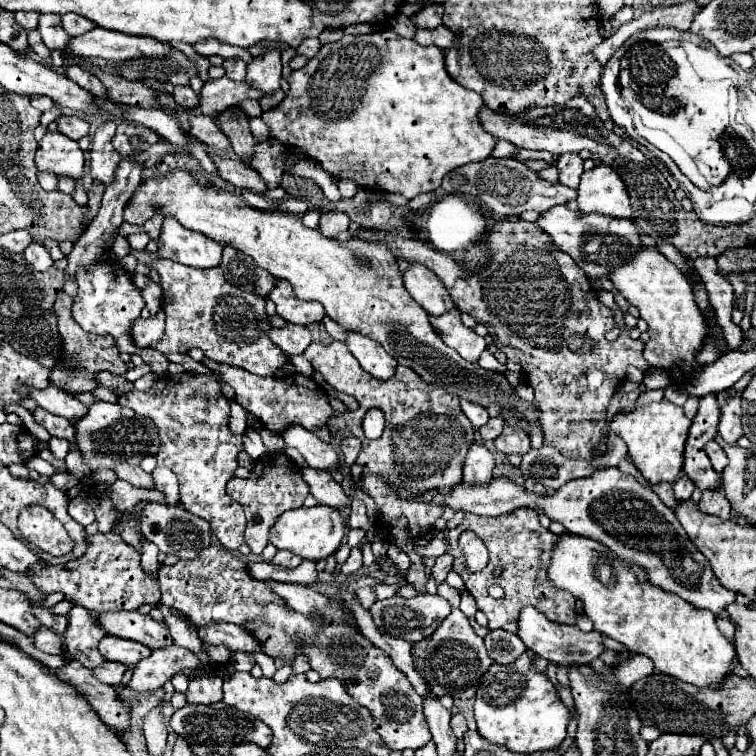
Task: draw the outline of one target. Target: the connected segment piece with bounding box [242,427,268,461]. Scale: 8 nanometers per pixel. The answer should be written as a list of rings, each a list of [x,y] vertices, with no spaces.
[[[248,427],[246,429],[246,433],[242,435],[242,441],[244,441],[244,451],[256,461],[256,459],[260,459],[260,457],[264,457],[268,451],[266,451],[266,447],[264,447],[264,443],[262,443],[262,439],[260,439],[260,433],[256,431],[256,429],[252,429],[252,427]]]

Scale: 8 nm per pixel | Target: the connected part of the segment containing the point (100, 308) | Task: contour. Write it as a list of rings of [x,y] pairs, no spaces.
[[[100,261],[100,263],[90,265],[86,271],[78,271],[76,283],[78,283],[78,295],[76,295],[74,307],[72,307],[74,321],[88,333],[112,335],[116,341],[116,347],[122,353],[140,355],[152,373],[164,375],[168,371],[168,365],[170,365],[166,355],[152,349],[152,347],[138,347],[132,339],[132,325],[140,317],[140,311],[144,307],[144,299],[140,295],[140,289],[130,281],[130,275],[118,263],[108,265],[108,263]]]

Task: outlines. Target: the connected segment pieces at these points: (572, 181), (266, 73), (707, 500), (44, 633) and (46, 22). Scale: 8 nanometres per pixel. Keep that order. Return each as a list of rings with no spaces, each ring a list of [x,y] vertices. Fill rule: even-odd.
[[[564,153],[558,163],[558,181],[570,189],[578,189],[578,181],[582,175],[582,159],[578,153]]]
[[[268,51],[260,57],[254,57],[252,63],[248,63],[246,83],[254,89],[260,89],[264,95],[272,95],[280,89],[282,79],[282,63],[280,63],[280,51]]]
[[[724,489],[716,491],[706,491],[702,493],[702,499],[698,503],[698,509],[706,515],[716,515],[720,519],[730,519],[730,501],[724,497]]]
[[[40,629],[34,633],[34,645],[50,655],[58,655],[62,651],[62,639],[52,629]]]
[[[40,15],[38,31],[40,31],[42,41],[46,43],[48,49],[62,49],[70,41],[70,37],[66,37],[66,33],[62,33],[58,15]]]

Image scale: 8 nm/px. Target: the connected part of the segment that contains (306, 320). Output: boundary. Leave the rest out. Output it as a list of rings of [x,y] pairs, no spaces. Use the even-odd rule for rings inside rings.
[[[282,279],[276,281],[276,285],[268,297],[276,303],[278,315],[284,317],[288,323],[312,325],[324,317],[324,309],[322,309],[322,305],[318,305],[318,301],[302,301],[302,299],[294,297],[294,291]]]

